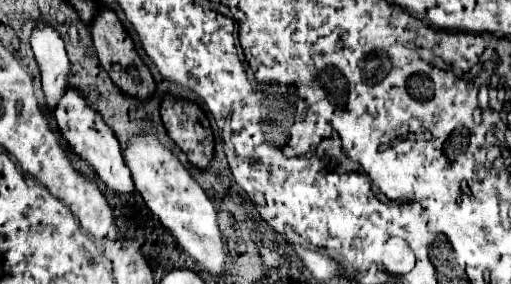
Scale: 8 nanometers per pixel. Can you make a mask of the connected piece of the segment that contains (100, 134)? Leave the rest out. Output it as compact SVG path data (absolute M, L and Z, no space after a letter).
M68 88L64 92L64 98L60 98L60 102L56 104L54 116L58 120L62 136L68 140L72 150L80 158L90 162L90 166L96 170L96 174L102 178L102 182L108 188L114 188L118 194L130 194L134 190L132 176L130 176L130 170L124 164L122 150L120 150L120 144L118 144L118 140L114 136L114 130L108 124L104 124L100 114L86 104L84 96L76 88Z

